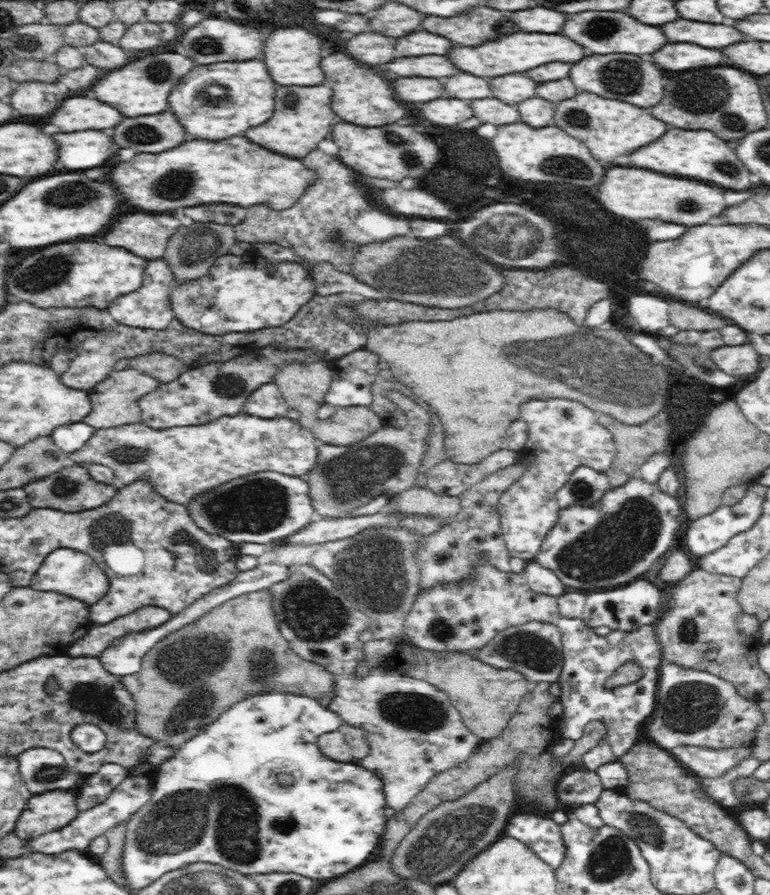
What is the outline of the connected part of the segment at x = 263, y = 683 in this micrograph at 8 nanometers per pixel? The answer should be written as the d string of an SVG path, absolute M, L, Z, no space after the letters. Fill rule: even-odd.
M262 589L212 607L192 624L158 642L144 656L140 672L120 679L125 689L132 692L137 730L176 748L184 740L192 740L196 732L204 732L220 712L248 696L260 696L260 692L290 692L313 698L327 707L336 695L337 676L322 664L304 660L292 651L288 640L281 636L272 609L272 593ZM206 636L210 638L198 640ZM160 704L164 704L164 710L160 710Z

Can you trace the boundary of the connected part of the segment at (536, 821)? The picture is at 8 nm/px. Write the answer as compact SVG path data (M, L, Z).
M516 814L507 820L504 835L521 840L554 870L565 857L565 844L560 825L536 814Z

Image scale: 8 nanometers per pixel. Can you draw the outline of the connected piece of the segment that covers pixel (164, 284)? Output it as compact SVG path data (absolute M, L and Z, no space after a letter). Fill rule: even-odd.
M163 258L151 259L147 260L147 267L144 268L143 276L144 280L140 289L112 300L107 311L112 315L113 320L126 326L154 328L155 330L167 328L175 317L169 299L170 293L176 285L172 269Z

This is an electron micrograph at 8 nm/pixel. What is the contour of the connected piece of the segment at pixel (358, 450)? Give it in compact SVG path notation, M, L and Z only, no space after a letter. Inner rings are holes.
M385 425L382 429L372 432L372 435L366 436L364 440L349 446L320 443L315 468L303 477L308 483L308 497L312 501L312 508L317 519L348 517L355 508L368 504L374 497L380 497L382 494L398 495L400 492L414 486L421 478L419 467L424 452L426 452L426 445L424 444L426 444L427 436L428 428L424 428L422 432L416 432L416 428L409 426L398 429Z

